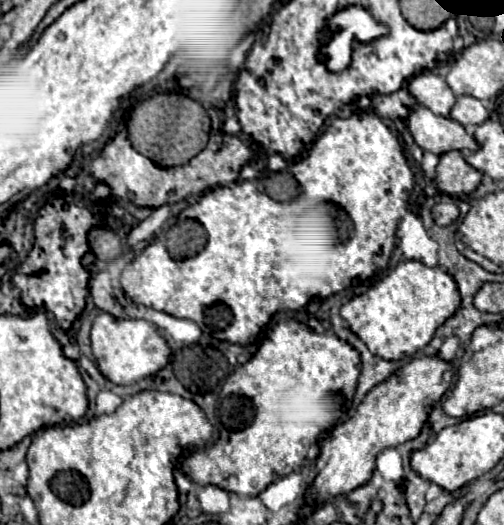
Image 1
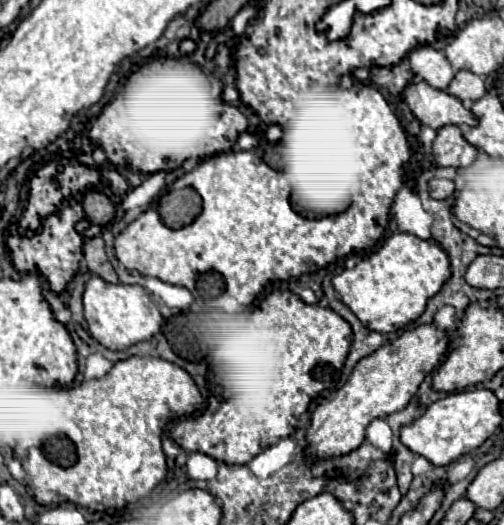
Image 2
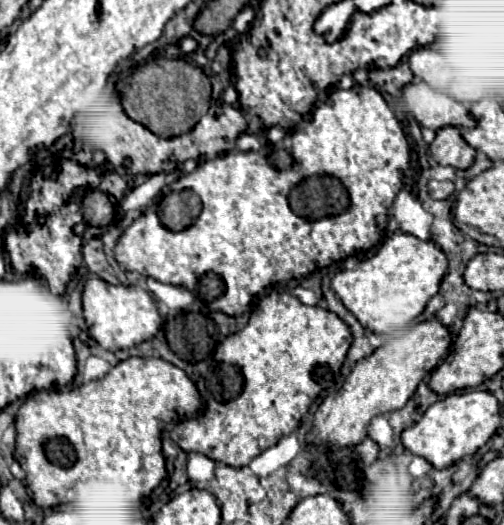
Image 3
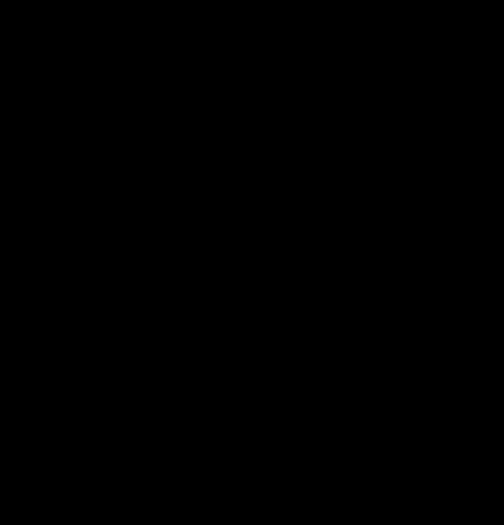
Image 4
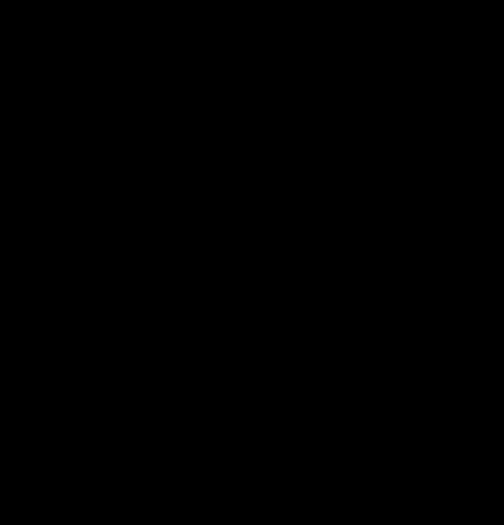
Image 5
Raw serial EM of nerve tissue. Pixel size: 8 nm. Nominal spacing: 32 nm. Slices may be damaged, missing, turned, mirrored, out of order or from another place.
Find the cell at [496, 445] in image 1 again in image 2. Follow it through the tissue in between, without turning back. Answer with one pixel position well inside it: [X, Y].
[461, 423]

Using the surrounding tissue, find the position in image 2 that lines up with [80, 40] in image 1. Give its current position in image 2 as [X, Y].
[81, 3]

